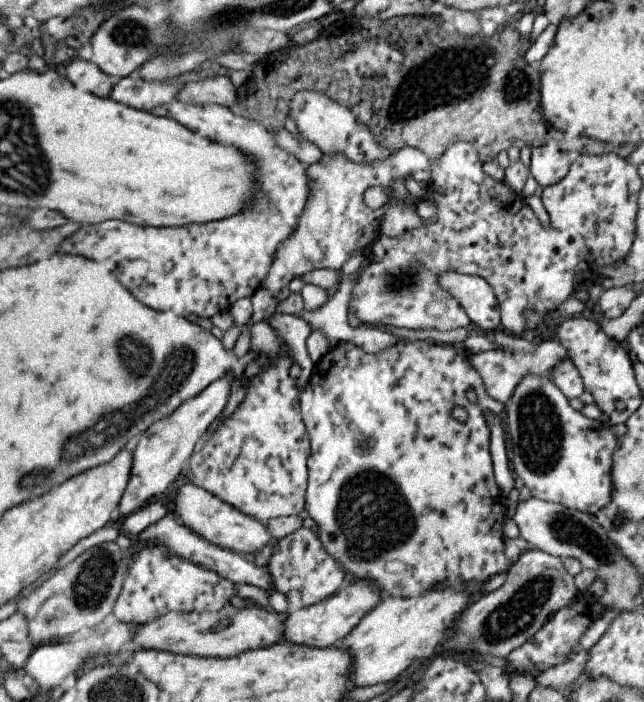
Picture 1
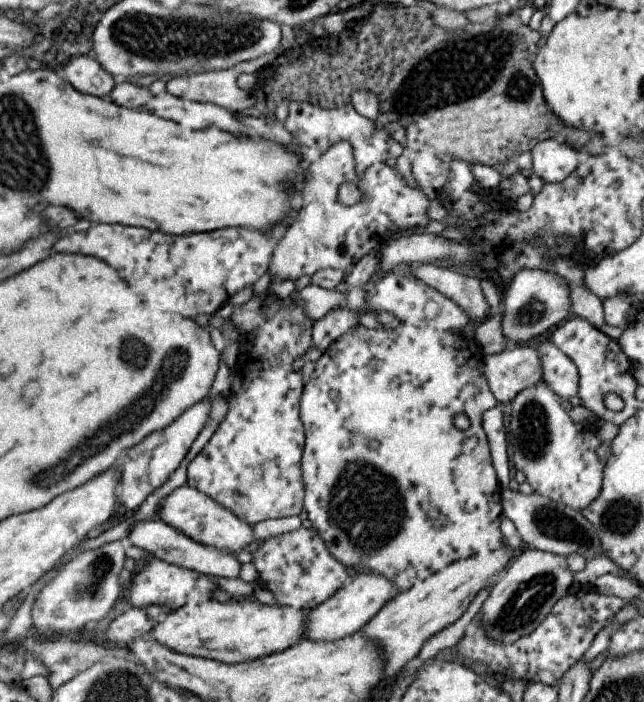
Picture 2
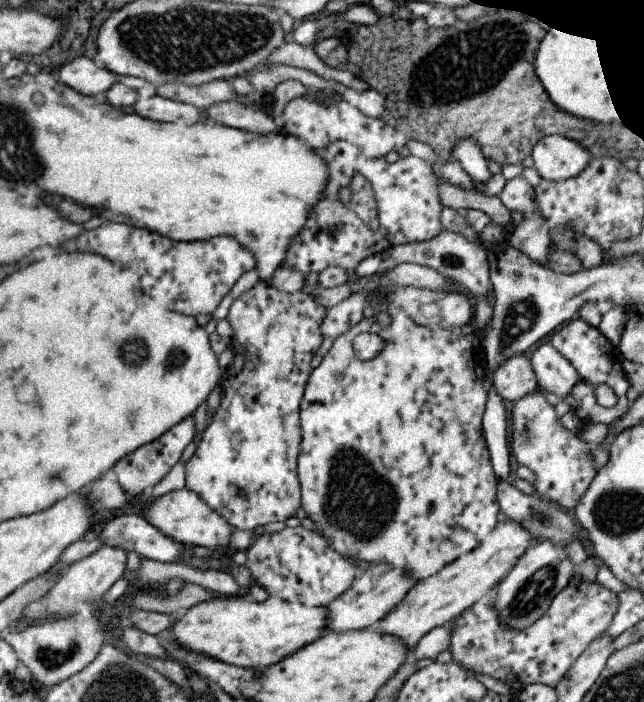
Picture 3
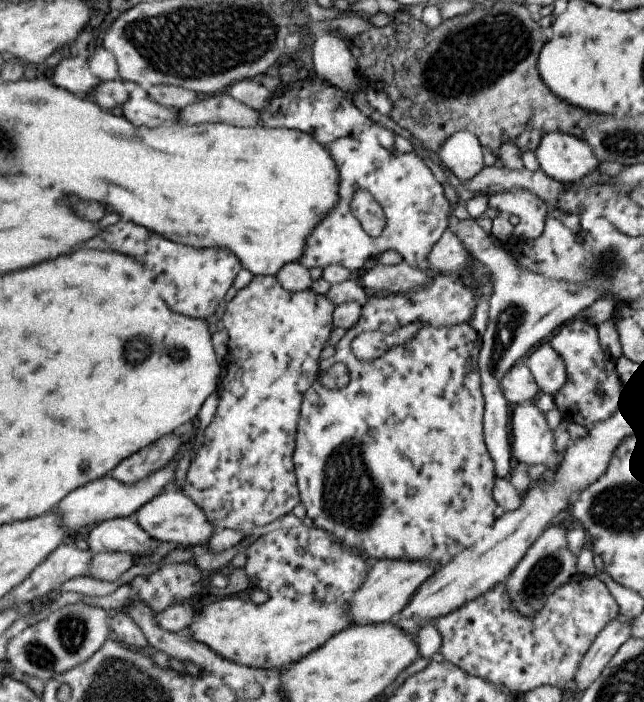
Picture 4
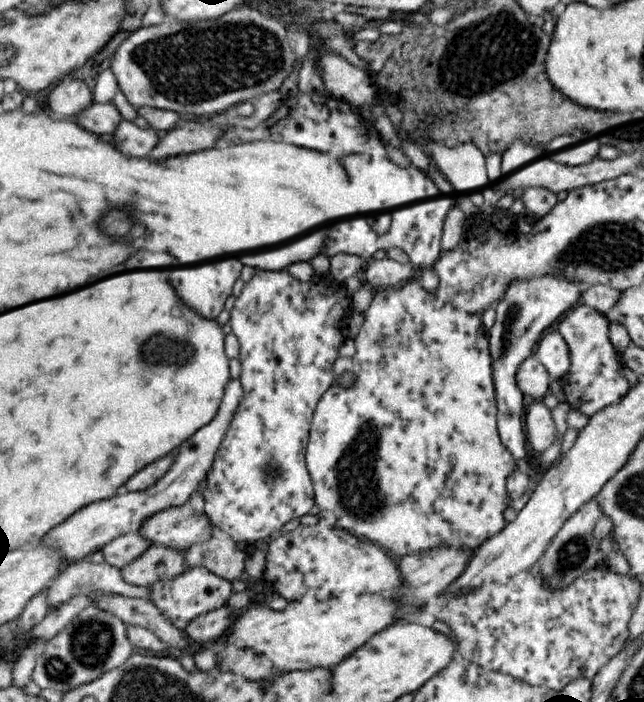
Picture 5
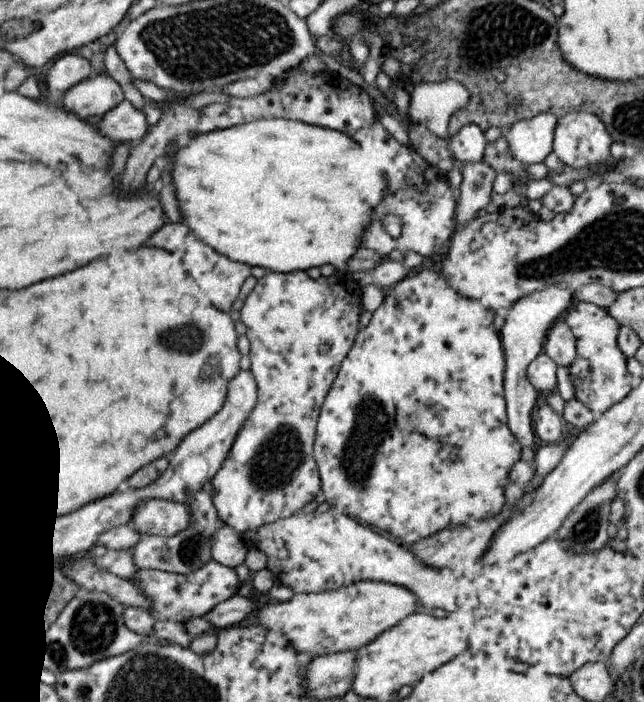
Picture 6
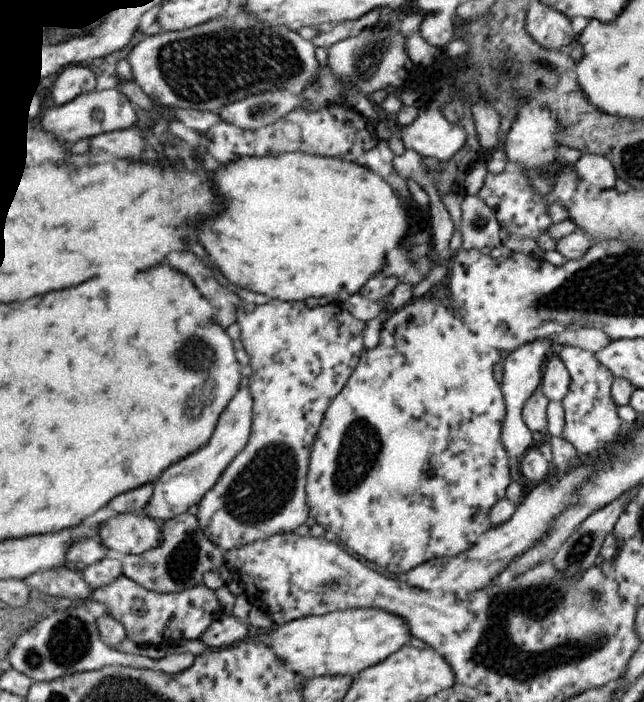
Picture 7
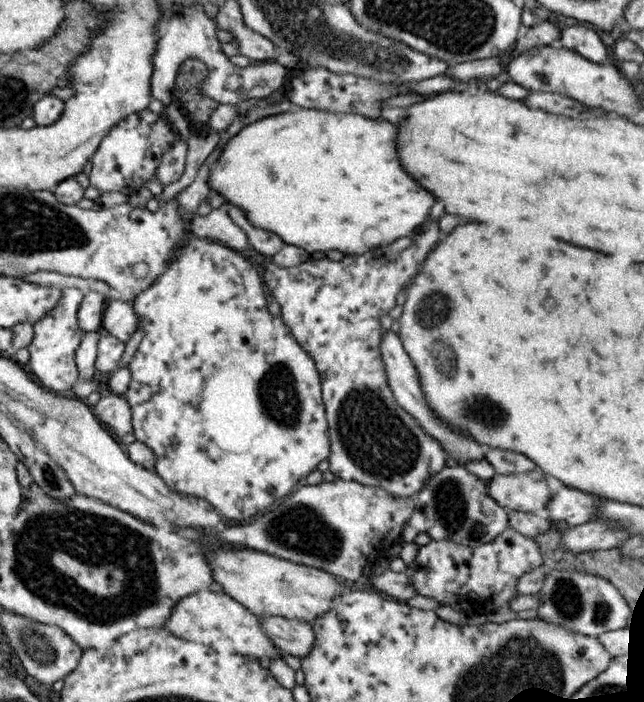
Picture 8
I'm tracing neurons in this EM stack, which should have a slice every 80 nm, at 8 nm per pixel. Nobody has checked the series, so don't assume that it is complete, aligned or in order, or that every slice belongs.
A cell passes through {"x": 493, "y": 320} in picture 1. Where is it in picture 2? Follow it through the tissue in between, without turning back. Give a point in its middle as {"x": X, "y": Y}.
{"x": 465, "y": 292}

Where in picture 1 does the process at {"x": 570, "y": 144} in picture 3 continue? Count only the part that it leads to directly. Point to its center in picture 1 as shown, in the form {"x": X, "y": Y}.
{"x": 548, "y": 165}

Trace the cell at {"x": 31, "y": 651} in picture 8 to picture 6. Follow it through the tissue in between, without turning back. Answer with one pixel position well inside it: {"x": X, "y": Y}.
{"x": 594, "y": 682}

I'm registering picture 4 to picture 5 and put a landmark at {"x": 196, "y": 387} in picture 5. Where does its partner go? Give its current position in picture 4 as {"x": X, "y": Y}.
{"x": 184, "y": 381}

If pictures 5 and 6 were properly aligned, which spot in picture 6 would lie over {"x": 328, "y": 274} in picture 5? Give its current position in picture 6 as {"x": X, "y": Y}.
{"x": 339, "y": 272}

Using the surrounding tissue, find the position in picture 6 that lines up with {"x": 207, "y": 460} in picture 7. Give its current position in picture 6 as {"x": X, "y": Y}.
{"x": 217, "y": 438}

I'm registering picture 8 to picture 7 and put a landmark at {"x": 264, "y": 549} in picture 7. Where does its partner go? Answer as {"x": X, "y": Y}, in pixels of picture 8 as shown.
{"x": 371, "y": 500}

